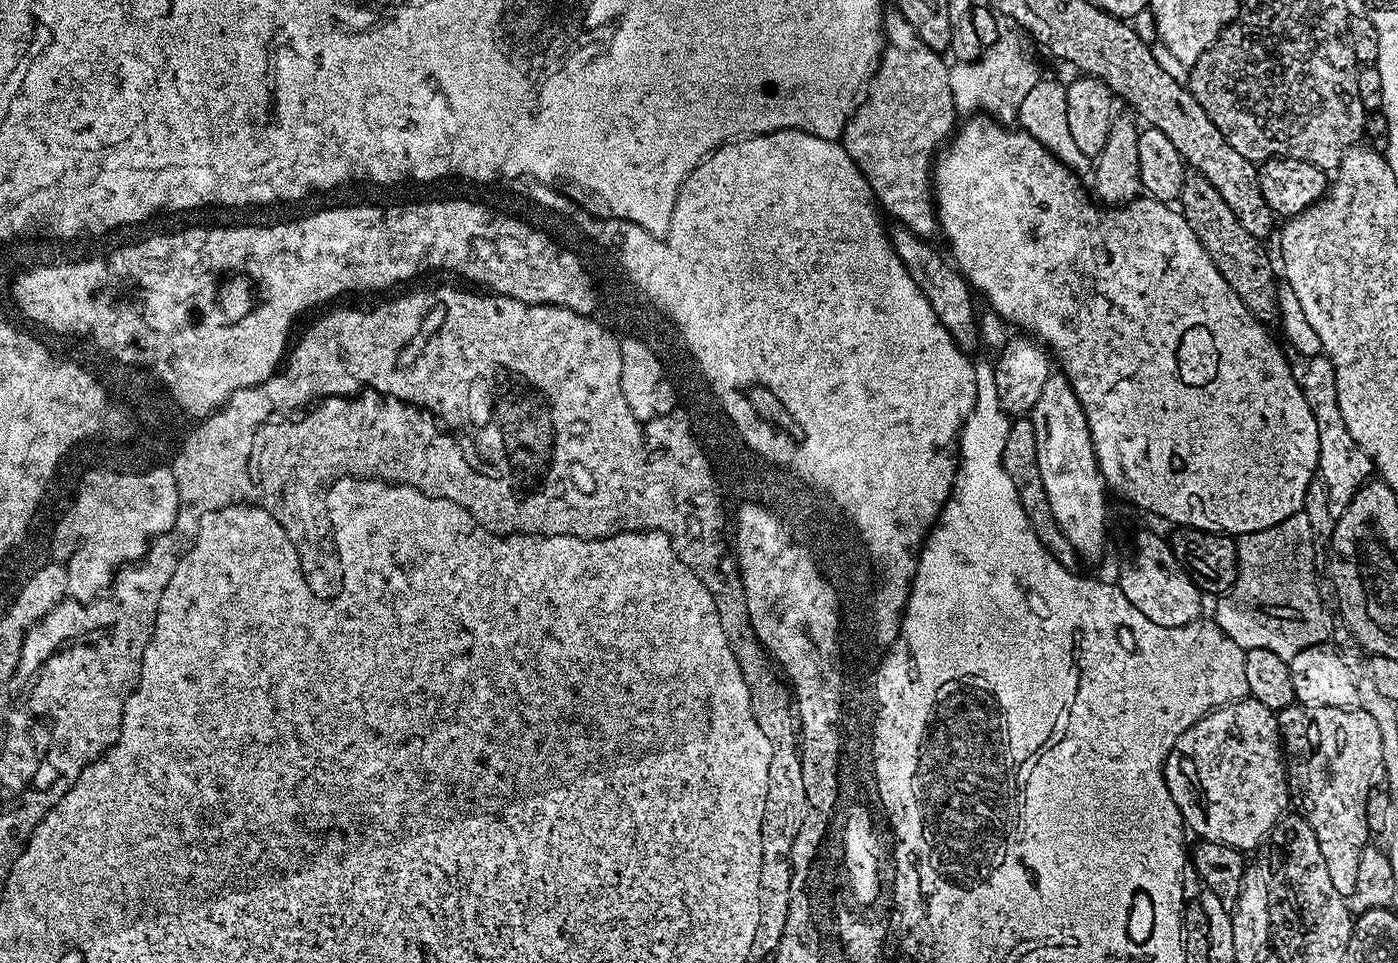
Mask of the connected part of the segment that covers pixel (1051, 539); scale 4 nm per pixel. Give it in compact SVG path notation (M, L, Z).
M1016 418L1009 423L1006 446L1002 446L1000 451L1000 467L1006 470L1008 483L1014 486L1016 500L1022 502L1024 517L1030 522L1032 532L1038 538L1040 547L1045 548L1048 555L1053 556L1056 563L1061 564L1066 570L1075 569L1078 557L1070 546L1066 534L1062 534L1058 522L1054 522L1054 514L1050 510L1050 498L1046 498L1046 486L1042 486L1042 474L1038 470L1036 439L1031 419Z

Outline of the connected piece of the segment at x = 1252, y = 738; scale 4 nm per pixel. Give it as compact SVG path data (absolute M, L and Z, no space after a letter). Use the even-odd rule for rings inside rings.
M1251 698L1225 704L1223 708L1215 708L1208 715L1201 717L1196 724L1191 724L1177 740L1171 741L1168 756L1164 759L1164 777L1166 778L1166 786L1178 806L1178 810L1182 814L1185 825L1191 831L1193 828L1200 840L1218 842L1219 844L1225 844L1231 848L1241 850L1249 850L1248 848L1252 847L1252 849L1255 849L1263 841L1264 837L1268 835L1269 829L1280 819L1282 815L1280 795L1285 795L1286 792L1286 764L1282 759L1282 741L1280 739L1280 725L1278 723L1277 713L1271 712L1269 708L1262 706L1262 702Z

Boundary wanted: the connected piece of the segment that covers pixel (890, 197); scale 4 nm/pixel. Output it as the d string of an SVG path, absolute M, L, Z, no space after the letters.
M885 11L880 59L870 77L866 95L849 116L842 137L846 154L850 154L850 158L860 168L860 173L867 178L868 186L874 193L875 203L883 211L885 208L890 215L894 216L899 225L925 238L932 238L932 235L935 237L938 232L932 191L934 157L941 145L953 135L954 127L958 122L954 94L950 90L948 73L950 64L944 59L941 53L926 46L926 42L918 38L914 26L906 22L906 18L900 11Z

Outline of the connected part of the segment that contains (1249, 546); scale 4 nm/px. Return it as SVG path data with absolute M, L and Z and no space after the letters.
M1301 510L1281 521L1280 524L1274 524L1257 532L1251 532L1236 540L1236 553L1240 559L1240 569L1236 572L1236 580L1231 588L1228 589L1226 594L1219 597L1220 605L1216 608L1214 622L1226 635L1234 638L1234 642L1238 642L1238 646L1242 649L1261 648L1262 650L1271 650L1274 654L1282 657L1282 659L1289 661L1294 654L1298 654L1298 650L1306 650L1325 639L1324 608L1320 605L1320 592L1316 589L1316 576L1312 573L1312 559L1316 556L1315 550L1312 549L1312 520L1306 513L1307 511Z

